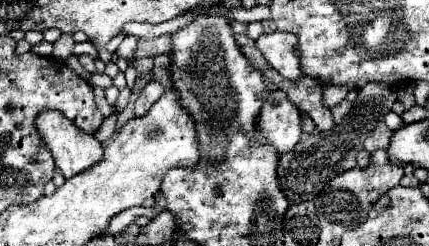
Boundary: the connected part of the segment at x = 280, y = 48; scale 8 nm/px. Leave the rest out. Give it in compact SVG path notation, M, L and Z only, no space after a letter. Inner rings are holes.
M287 32L263 34L257 40L257 48L263 52L265 60L283 78L295 82L301 76L305 76L305 72L301 70L301 62L299 62L299 48L297 48L295 34L287 34Z

